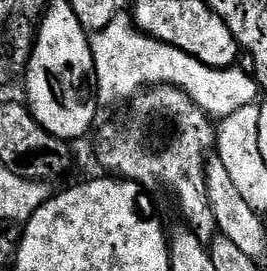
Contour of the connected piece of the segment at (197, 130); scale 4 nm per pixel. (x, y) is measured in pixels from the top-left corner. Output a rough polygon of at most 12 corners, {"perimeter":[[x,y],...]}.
{"perimeter":[[146,88],[96,131],[102,171],[173,194],[202,240],[218,226],[214,119]]}

